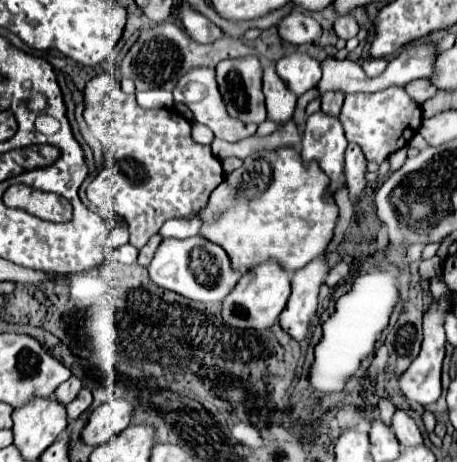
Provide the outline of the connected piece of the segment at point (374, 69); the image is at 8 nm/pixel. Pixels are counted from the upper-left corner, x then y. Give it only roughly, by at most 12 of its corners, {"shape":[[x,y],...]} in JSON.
{"shape":[[388,60],[362,64],[366,76],[378,76],[388,66]]}

